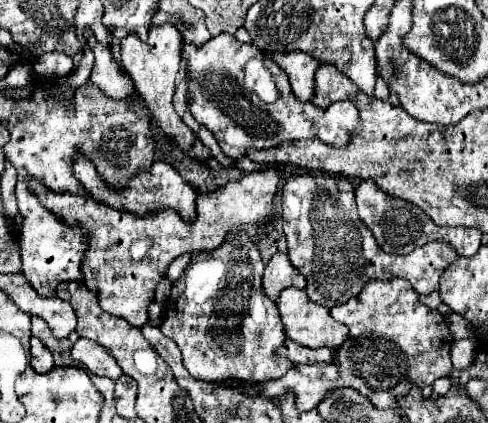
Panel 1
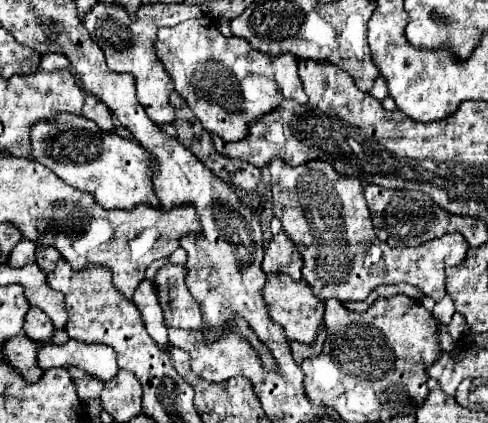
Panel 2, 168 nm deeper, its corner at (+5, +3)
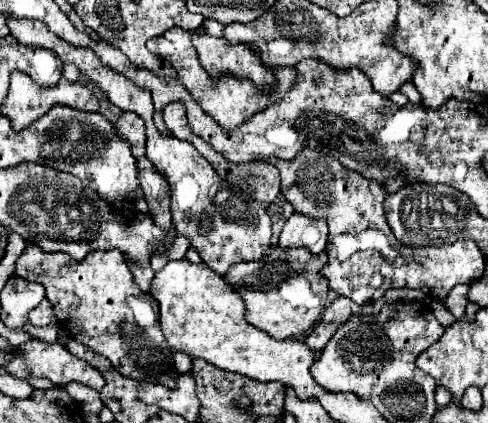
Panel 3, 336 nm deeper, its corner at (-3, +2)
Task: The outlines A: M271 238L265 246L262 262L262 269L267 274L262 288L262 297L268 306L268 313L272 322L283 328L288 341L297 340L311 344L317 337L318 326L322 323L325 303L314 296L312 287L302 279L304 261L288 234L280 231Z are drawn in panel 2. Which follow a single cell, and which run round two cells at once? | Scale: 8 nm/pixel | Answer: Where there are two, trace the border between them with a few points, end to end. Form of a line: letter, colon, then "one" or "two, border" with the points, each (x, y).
A: two, border (267, 274), (285, 273), (293, 279), (301, 279)

